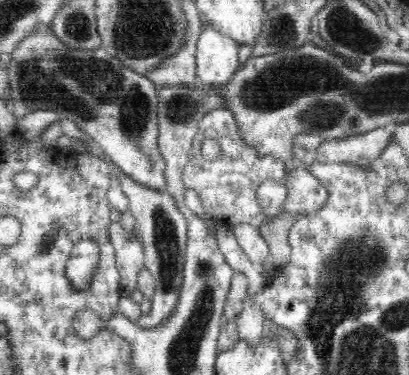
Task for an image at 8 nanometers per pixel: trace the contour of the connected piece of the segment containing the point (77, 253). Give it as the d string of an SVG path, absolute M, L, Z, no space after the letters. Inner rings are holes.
M90 239L77 242L66 262L64 274L67 282L75 289L85 289L94 278L99 260L100 251L97 243Z

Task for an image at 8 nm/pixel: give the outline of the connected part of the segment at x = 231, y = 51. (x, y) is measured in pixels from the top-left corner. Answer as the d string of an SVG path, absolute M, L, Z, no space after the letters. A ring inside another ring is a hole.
M206 23L196 43L195 59L198 81L210 83L212 86L224 85L232 80L233 74L241 66L239 63L239 42Z

